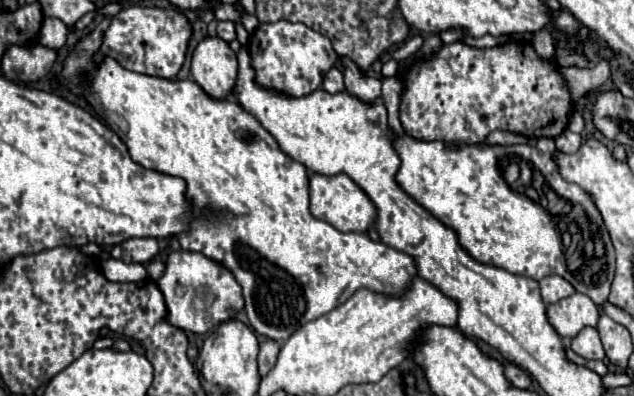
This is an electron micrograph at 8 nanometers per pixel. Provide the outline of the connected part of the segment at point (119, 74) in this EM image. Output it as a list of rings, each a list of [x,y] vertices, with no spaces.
[[[100,24],[100,26],[96,26],[88,36],[84,36],[76,44],[76,50],[64,60],[62,78],[66,80],[68,88],[74,94],[82,94],[94,106],[94,110],[110,124],[112,130],[116,130],[120,134],[120,138],[126,138],[126,146],[130,150],[130,156],[134,158],[134,162],[138,162],[140,166],[144,166],[148,170],[156,170],[156,172],[162,172],[162,174],[178,176],[178,178],[182,178],[186,182],[186,200],[192,206],[192,222],[190,222],[188,230],[184,230],[182,234],[178,234],[178,242],[180,242],[182,250],[200,252],[200,254],[208,256],[210,260],[222,264],[226,270],[230,270],[234,274],[236,282],[242,286],[246,316],[248,316],[252,328],[258,334],[262,334],[266,338],[272,338],[272,340],[284,342],[286,338],[290,338],[290,334],[294,334],[298,330],[298,326],[302,326],[302,324],[306,324],[310,320],[316,320],[316,318],[328,314],[330,310],[334,310],[340,304],[340,296],[342,294],[354,294],[360,288],[368,288],[368,290],[374,290],[378,294],[390,294],[394,298],[400,298],[402,294],[406,294],[410,290],[412,280],[418,274],[414,258],[408,256],[408,254],[404,254],[404,252],[400,252],[400,250],[394,250],[394,248],[386,246],[384,242],[374,242],[368,234],[358,234],[358,232],[344,234],[344,232],[336,230],[334,226],[330,226],[328,222],[314,218],[310,214],[310,208],[308,208],[310,206],[310,202],[308,202],[308,196],[310,196],[310,180],[308,180],[306,166],[302,162],[290,158],[286,152],[282,152],[280,146],[278,146],[278,142],[274,140],[274,136],[266,128],[262,128],[262,124],[252,114],[248,114],[240,104],[236,104],[234,100],[212,100],[210,96],[204,94],[204,90],[194,80],[166,80],[166,78],[154,78],[154,76],[146,76],[146,74],[138,74],[138,72],[124,70],[112,58],[106,58],[102,62],[102,66],[94,70],[90,58],[92,58],[92,54],[98,50],[98,46],[102,42],[102,32],[104,32],[104,26]]]

